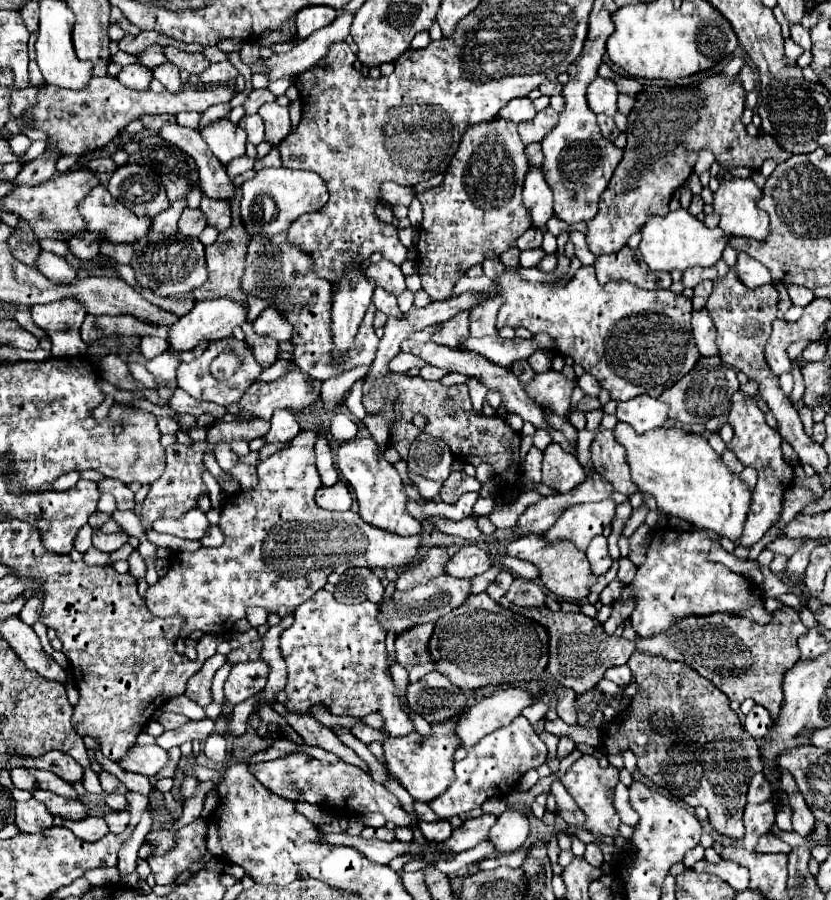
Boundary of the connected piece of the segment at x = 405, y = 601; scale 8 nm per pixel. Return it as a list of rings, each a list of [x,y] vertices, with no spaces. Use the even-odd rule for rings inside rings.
[[[440,575],[410,591],[404,591],[404,593],[396,591],[392,595],[392,599],[388,601],[388,605],[378,609],[378,619],[382,621],[384,631],[394,631],[394,633],[402,633],[402,631],[410,629],[412,625],[418,625],[424,621],[434,621],[434,619],[450,613],[454,607],[462,605],[470,597],[470,581],[472,579],[468,579],[468,577],[458,579],[458,577],[450,577],[450,575]]]

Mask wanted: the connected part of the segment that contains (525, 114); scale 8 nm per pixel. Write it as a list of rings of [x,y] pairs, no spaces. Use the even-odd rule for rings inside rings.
[[[518,97],[518,99],[512,99],[506,107],[500,109],[500,117],[510,121],[510,123],[522,123],[522,121],[534,119],[536,109],[534,109],[534,105],[528,97]]]

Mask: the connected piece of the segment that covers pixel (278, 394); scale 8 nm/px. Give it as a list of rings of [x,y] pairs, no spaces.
[[[300,369],[276,381],[256,381],[240,399],[240,411],[250,411],[260,419],[270,419],[276,409],[304,411],[320,399],[322,381],[308,377]]]

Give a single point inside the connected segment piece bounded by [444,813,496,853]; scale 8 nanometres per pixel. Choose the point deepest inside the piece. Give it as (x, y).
(474, 831)

